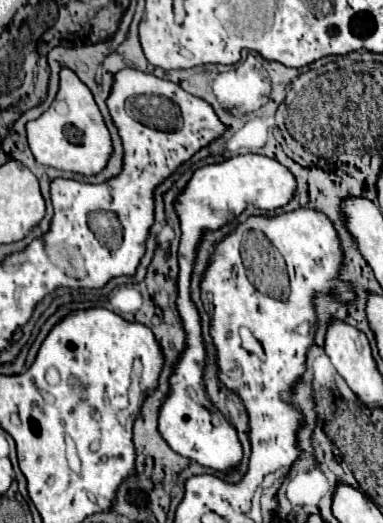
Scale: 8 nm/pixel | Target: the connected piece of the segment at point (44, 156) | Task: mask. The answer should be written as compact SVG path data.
M68 68L60 72L60 90L54 104L38 118L28 122L28 144L34 158L44 164L82 176L100 174L112 156L112 138L104 124L104 118L94 102L90 88Z

